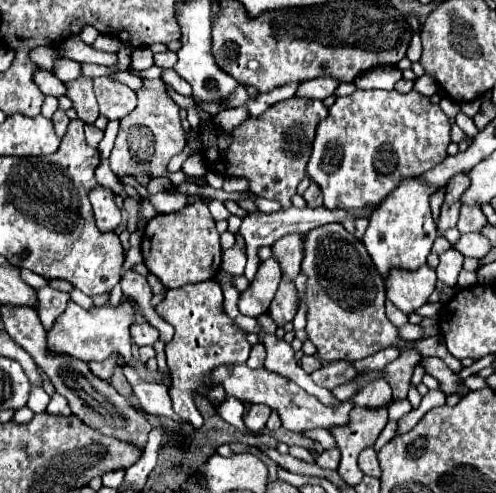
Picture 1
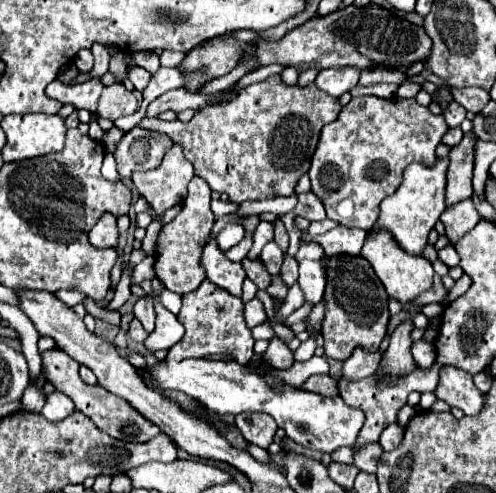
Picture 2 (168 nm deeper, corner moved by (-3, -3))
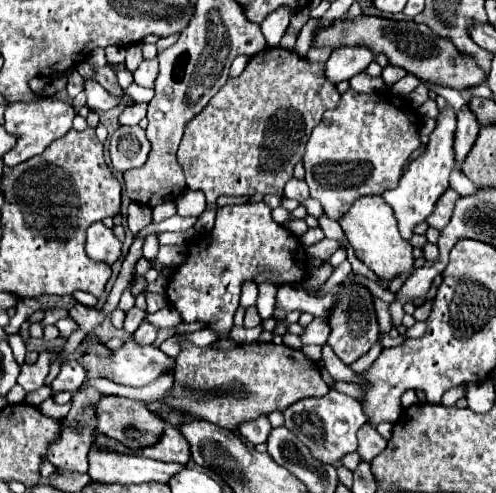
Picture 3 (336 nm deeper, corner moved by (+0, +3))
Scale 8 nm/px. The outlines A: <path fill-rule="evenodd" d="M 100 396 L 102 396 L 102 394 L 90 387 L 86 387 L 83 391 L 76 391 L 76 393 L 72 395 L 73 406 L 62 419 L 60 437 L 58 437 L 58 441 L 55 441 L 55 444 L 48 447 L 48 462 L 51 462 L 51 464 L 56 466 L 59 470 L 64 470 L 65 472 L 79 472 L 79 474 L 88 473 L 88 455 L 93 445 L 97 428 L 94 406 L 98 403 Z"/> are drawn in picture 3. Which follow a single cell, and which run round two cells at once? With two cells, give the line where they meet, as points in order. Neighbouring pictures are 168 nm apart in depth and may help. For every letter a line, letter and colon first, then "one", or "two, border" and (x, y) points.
A: one

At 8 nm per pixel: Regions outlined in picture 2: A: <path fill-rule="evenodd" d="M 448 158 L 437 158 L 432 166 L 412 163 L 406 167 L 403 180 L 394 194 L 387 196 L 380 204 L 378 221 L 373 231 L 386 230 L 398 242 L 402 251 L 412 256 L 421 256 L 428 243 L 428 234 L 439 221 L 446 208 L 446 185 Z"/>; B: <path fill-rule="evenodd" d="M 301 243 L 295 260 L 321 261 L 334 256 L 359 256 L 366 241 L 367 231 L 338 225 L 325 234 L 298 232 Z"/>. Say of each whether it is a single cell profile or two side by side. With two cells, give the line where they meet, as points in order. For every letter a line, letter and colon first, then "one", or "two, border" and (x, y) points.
A: one
B: two, border (301, 241), (317, 243), (323, 250), (324, 257)

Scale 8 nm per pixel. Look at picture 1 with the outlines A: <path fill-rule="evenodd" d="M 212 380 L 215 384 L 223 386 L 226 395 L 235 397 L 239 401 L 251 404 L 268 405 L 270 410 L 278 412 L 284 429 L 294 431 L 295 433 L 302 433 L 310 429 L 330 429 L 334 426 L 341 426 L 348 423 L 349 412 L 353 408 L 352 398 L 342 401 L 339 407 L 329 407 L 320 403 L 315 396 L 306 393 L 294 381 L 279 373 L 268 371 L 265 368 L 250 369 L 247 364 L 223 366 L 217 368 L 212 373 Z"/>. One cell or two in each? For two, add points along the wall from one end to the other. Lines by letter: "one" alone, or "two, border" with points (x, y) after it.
A: one

